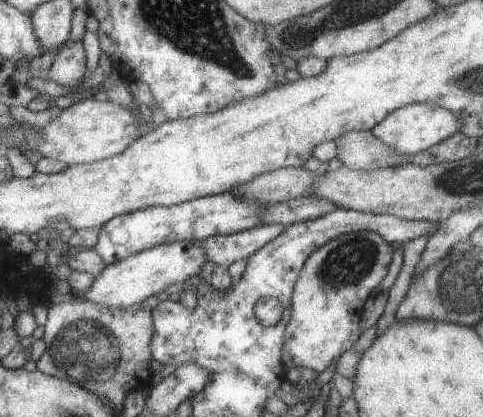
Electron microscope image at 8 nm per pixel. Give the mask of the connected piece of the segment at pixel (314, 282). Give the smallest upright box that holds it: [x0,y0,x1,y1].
[286,231,396,374]

